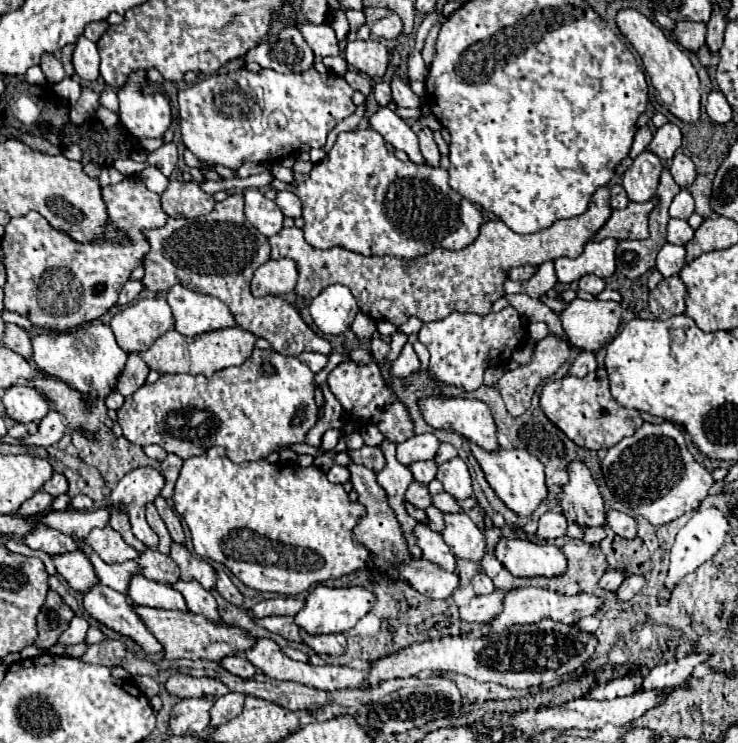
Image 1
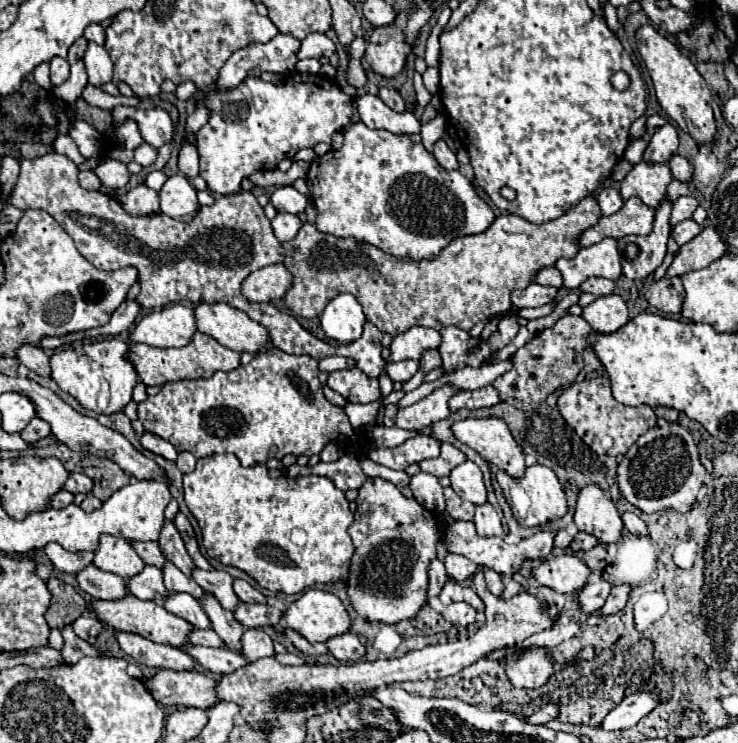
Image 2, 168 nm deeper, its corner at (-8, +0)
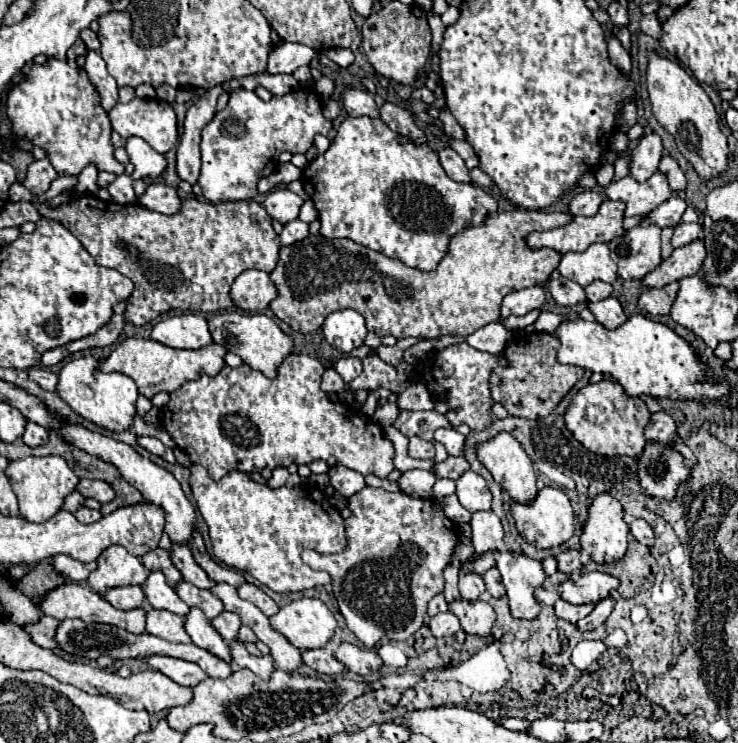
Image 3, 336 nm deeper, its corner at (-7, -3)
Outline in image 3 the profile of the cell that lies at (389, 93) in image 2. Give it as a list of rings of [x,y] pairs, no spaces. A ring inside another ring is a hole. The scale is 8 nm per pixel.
[[[385,102],[381,108],[379,108],[379,114],[381,114],[381,120],[395,132],[395,134],[401,134],[401,136],[407,136],[411,138],[415,144],[421,144],[425,142],[425,134],[417,128],[417,124],[413,122],[413,116],[397,106],[397,104],[391,104],[391,102]]]

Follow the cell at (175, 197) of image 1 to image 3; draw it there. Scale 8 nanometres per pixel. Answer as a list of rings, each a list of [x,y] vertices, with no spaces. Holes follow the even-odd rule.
[[[157,182],[157,184],[151,184],[147,188],[147,192],[137,198],[137,202],[143,206],[143,208],[149,208],[153,212],[159,212],[159,214],[167,214],[167,216],[173,216],[175,212],[179,212],[181,208],[181,196],[177,194],[177,188],[173,186],[167,186],[163,182]]]

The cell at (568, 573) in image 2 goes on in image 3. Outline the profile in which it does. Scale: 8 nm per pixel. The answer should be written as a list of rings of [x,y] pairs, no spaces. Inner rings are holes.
[[[587,572],[587,574],[581,574],[577,580],[569,578],[561,582],[557,588],[557,594],[571,604],[589,604],[609,596],[609,592],[615,590],[617,586],[619,586],[619,580],[609,574]]]

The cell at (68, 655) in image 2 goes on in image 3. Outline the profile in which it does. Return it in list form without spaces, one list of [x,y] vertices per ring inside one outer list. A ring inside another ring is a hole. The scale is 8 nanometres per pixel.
[[[41,616],[39,624],[33,626],[25,626],[25,630],[31,634],[31,640],[35,644],[39,644],[41,648],[59,648],[59,644],[55,644],[55,628],[59,628],[59,620],[55,620],[53,616]]]

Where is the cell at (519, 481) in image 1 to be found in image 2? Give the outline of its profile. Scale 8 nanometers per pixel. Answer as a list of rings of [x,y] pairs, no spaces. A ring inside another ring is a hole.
[[[544,465],[528,467],[522,479],[512,479],[504,471],[498,471],[496,481],[502,487],[504,497],[506,497],[508,505],[512,507],[512,513],[514,513],[516,521],[522,527],[540,527],[540,525],[544,525],[548,521],[564,517],[566,511],[568,511],[566,495],[564,495],[564,489],[560,487],[560,481],[558,481],[556,473],[552,473],[552,469],[548,469]]]

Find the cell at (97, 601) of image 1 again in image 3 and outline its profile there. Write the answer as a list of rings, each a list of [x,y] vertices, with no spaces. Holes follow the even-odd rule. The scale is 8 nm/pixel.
[[[145,656],[141,658],[149,668],[163,672],[165,676],[169,676],[171,680],[175,680],[177,684],[183,686],[195,686],[205,678],[205,672],[187,660],[179,660],[179,658],[171,658],[171,656]]]

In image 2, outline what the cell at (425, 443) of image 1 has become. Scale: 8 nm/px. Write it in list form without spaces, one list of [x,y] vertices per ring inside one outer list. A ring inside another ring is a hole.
[[[416,435],[394,449],[384,449],[374,445],[370,447],[372,461],[396,471],[404,471],[412,463],[420,463],[424,459],[438,457],[438,455],[440,455],[440,447],[432,435]]]

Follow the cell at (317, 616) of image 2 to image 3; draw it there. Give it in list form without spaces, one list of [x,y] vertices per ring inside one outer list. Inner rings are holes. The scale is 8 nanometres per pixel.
[[[319,598],[293,600],[271,616],[269,622],[299,650],[325,648],[337,628],[333,612]]]

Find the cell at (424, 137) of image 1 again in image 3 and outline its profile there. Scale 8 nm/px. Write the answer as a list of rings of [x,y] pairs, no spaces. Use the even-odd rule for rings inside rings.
[[[449,146],[439,150],[439,162],[443,164],[443,170],[447,172],[447,176],[451,176],[451,180],[455,180],[455,182],[469,182],[469,170],[467,170],[465,162]]]

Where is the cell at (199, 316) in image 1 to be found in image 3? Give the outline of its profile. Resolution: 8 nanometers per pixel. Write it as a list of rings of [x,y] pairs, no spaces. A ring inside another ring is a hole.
[[[221,312],[209,318],[209,332],[213,340],[221,346],[225,346],[229,352],[243,358],[245,364],[249,364],[255,370],[261,370],[267,378],[273,378],[277,374],[277,366],[283,362],[285,356],[293,352],[293,340],[289,334],[285,334],[271,318],[263,314],[243,314],[243,312]]]

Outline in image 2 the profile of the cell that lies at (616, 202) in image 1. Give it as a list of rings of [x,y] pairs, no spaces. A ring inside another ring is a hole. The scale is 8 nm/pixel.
[[[604,187],[598,195],[596,195],[596,201],[598,201],[598,207],[600,207],[600,213],[602,215],[612,215],[620,209],[620,205],[624,203],[618,189],[614,187]]]

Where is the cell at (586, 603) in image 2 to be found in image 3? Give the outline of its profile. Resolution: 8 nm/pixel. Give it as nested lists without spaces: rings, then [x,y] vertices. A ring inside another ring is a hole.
[[[561,598],[555,602],[555,614],[559,618],[563,618],[563,620],[569,620],[569,622],[579,622],[587,614],[591,614],[593,608],[595,608],[595,604],[579,604],[579,606],[575,606],[575,604],[567,604]]]

